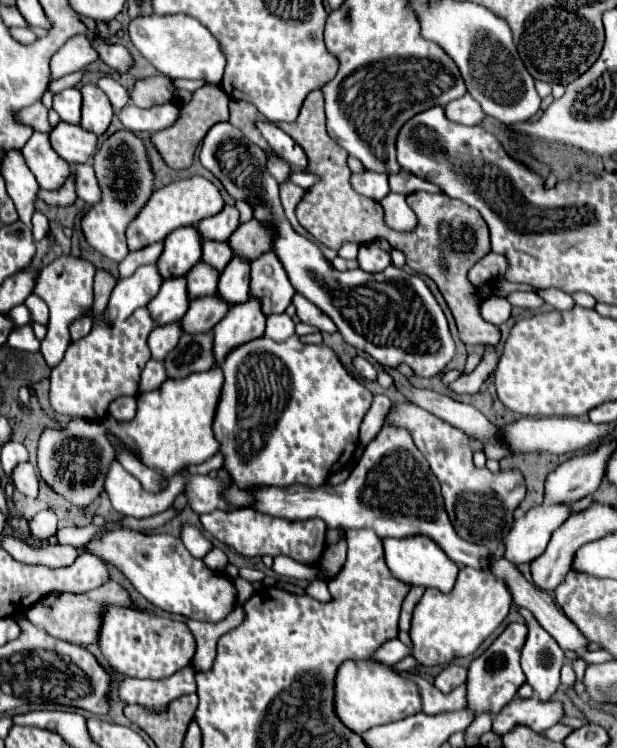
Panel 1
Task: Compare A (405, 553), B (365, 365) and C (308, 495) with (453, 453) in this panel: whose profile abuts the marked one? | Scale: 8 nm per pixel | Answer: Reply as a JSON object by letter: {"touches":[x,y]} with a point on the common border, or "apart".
{"A":"apart","B":"apart","C":{"touches":[439,487]}}

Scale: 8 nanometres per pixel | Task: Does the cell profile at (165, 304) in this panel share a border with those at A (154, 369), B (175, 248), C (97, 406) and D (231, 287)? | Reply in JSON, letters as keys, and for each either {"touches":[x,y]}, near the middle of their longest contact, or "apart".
{"A":"apart","B":{"touches":[174,277]},"C":{"touches":[150,316]},"D":"apart"}

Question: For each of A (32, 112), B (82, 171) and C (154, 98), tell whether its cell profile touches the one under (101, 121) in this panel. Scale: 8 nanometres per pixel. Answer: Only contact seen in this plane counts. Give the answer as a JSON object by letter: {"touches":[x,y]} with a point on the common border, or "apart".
{"A":"apart","B":"apart","C":"apart"}

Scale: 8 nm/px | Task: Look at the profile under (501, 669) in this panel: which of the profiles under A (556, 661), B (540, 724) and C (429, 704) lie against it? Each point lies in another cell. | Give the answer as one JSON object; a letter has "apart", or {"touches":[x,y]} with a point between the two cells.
{"A":{"touches":[520,653]},"B":{"touches":[506,705]},"C":{"touches":[465,695]}}

